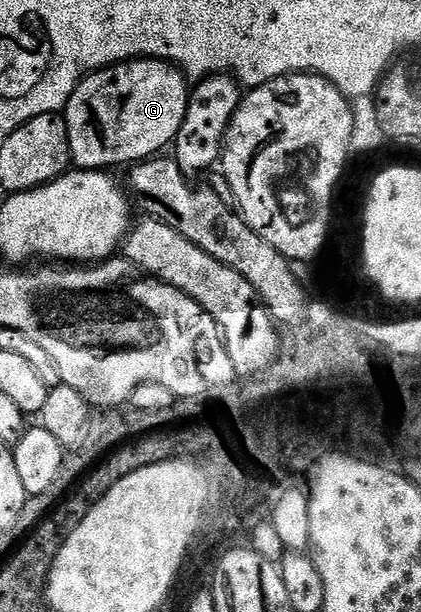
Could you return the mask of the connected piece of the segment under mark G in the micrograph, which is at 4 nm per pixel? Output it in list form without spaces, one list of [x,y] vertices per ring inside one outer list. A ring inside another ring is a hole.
[[[127,59],[124,63],[114,63],[85,75],[66,102],[64,112],[73,166],[78,169],[114,169],[110,167],[118,167],[121,163],[133,165],[165,152],[162,150],[173,144],[180,133],[180,125],[184,125],[189,100],[190,87],[185,74],[164,59]]]

